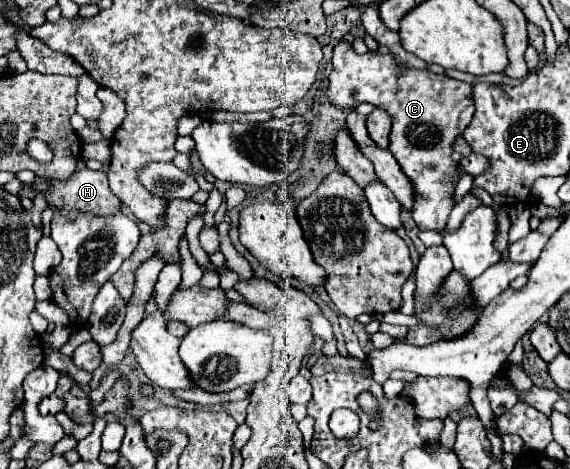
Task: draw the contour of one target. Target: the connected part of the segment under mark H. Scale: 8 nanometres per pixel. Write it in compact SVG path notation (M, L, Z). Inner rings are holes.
M78 160L78 166L76 166L76 170L74 170L74 174L70 178L66 178L66 180L50 180L50 178L36 176L30 186L34 188L36 194L44 194L46 196L46 204L54 212L58 212L58 214L62 214L66 218L76 218L78 214L110 216L110 214L120 212L120 206L122 206L122 202L108 188L106 174L102 170L94 172L94 170L86 168L86 164L82 160Z

